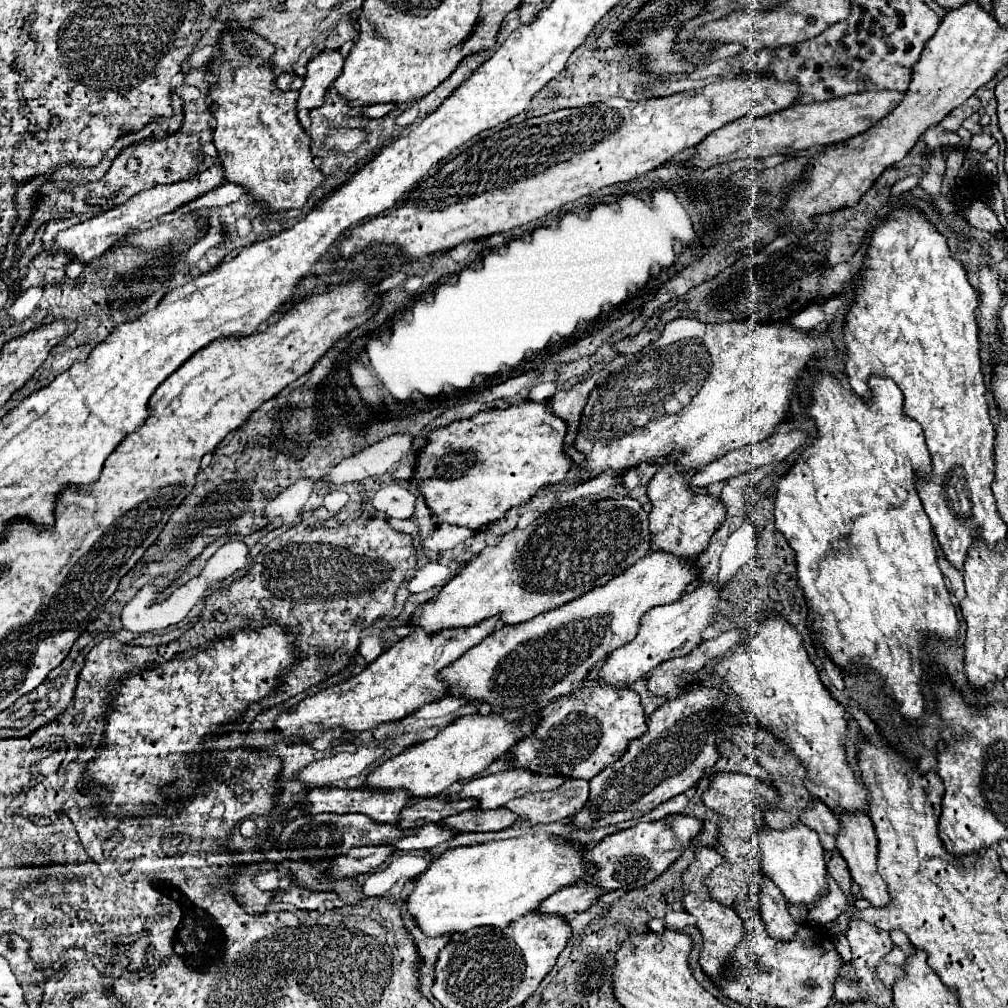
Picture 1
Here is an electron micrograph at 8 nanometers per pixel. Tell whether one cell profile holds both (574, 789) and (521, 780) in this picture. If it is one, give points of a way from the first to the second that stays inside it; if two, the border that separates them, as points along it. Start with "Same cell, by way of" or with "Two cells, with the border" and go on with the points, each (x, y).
Two cells, with the border (505, 806), (517, 797), (524, 797), (529, 793), (556, 789), (570, 778)

